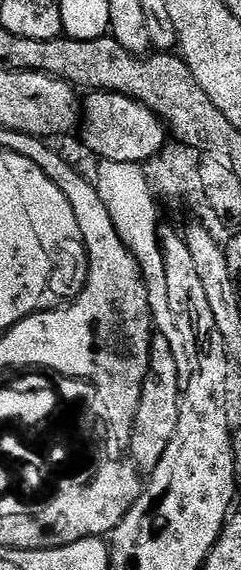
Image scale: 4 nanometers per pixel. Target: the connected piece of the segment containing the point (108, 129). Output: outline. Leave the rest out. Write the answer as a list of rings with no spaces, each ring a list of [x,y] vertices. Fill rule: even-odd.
[[[92,91],[80,107],[80,132],[86,147],[102,161],[120,161],[145,165],[168,143],[168,132],[155,117],[135,99],[111,91]]]

